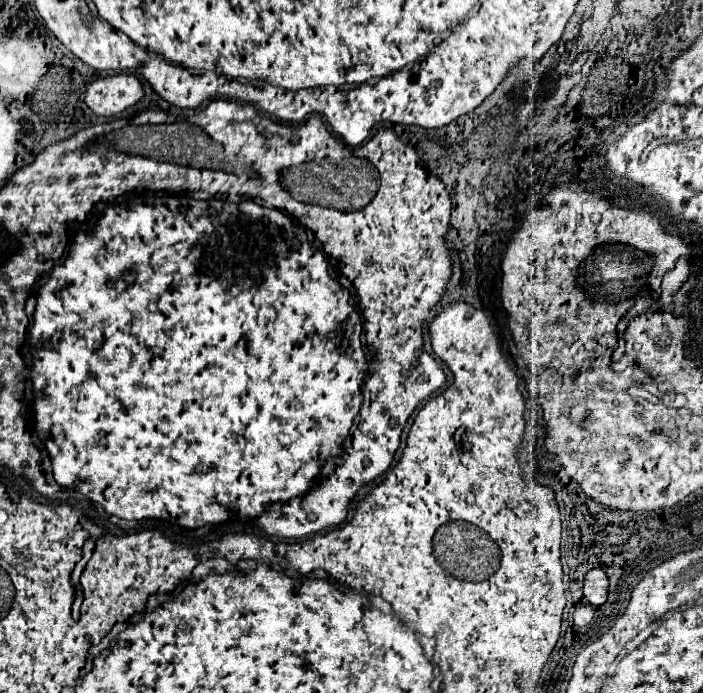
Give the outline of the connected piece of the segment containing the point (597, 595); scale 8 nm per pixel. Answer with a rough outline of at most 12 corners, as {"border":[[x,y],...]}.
{"border":[[592,568],[584,578],[584,596],[590,604],[606,602],[608,576]]}

